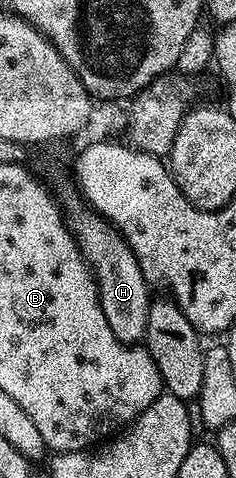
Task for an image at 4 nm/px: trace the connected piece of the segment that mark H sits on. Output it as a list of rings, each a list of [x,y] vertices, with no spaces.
[[[79,196],[70,198],[62,205],[68,229],[74,237],[82,258],[91,270],[98,287],[102,312],[122,344],[134,345],[145,338],[148,309],[152,302],[149,278],[141,267],[133,246],[126,242],[109,220],[103,218],[94,208],[83,205]]]

